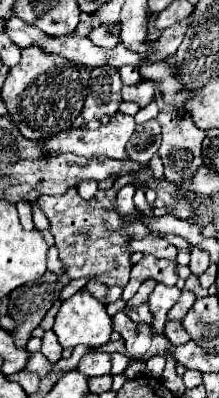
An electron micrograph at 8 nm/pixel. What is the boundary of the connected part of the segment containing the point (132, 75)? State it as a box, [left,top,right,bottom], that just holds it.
[120,66,142,84]

